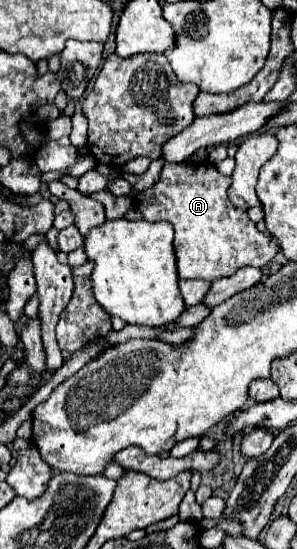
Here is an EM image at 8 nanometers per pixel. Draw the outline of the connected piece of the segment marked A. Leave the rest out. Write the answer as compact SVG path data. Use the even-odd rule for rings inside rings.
M165 162L163 170L161 170L159 182L157 182L155 186L147 188L145 192L137 194L137 208L139 208L139 212L143 214L145 220L167 220L167 222L171 222L171 224L175 226L175 256L177 256L177 274L179 274L179 278L199 278L199 280L213 282L213 280L217 280L217 278L235 274L235 272L237 272L239 268L243 268L243 266L263 268L263 266L269 264L269 262L273 260L273 256L277 254L277 242L271 240L271 238L267 238L265 234L261 234L261 232L255 228L255 224L249 220L247 212L245 212L245 210L237 210L237 208L229 202L229 198L227 198L229 182L231 182L231 178L229 178L229 176L223 176L213 164L191 164L191 162L189 162L189 164L175 164L175 162Z

